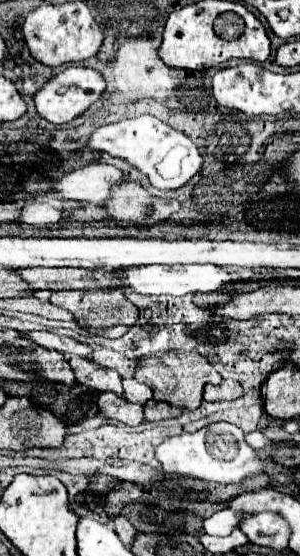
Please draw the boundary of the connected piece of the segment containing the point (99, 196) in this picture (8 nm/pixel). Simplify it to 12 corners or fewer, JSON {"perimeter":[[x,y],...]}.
{"perimeter":[[92,162],[58,178],[60,198],[104,204],[120,168]]}

